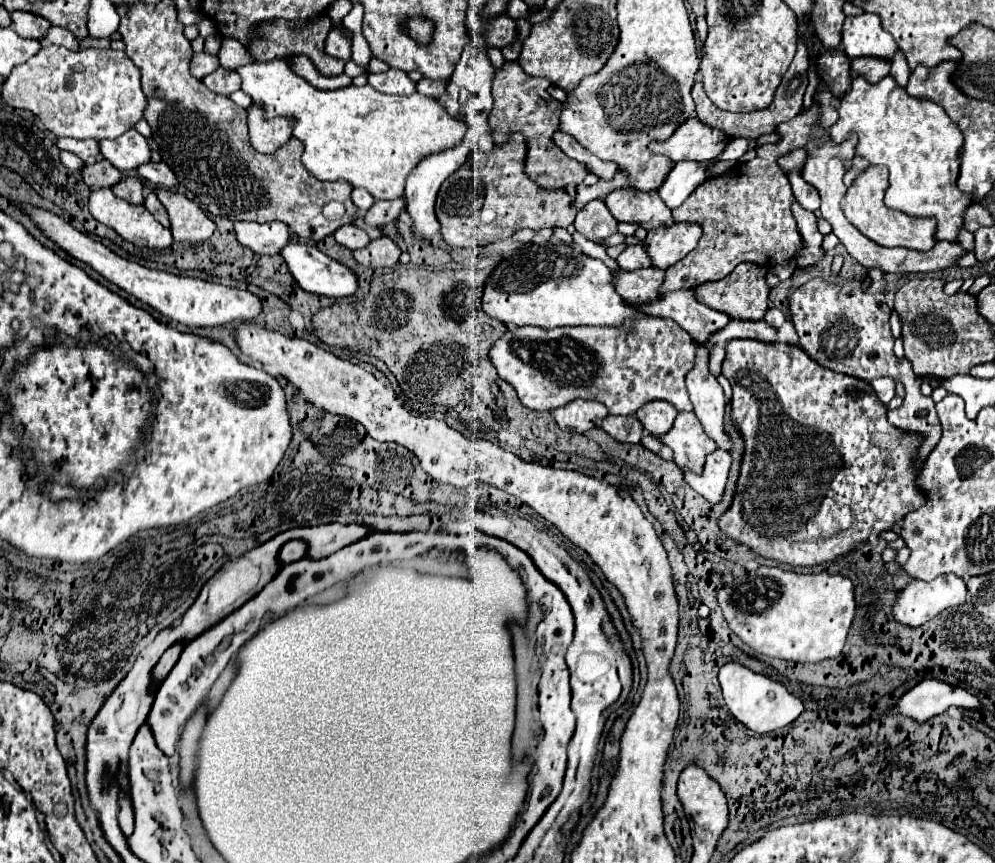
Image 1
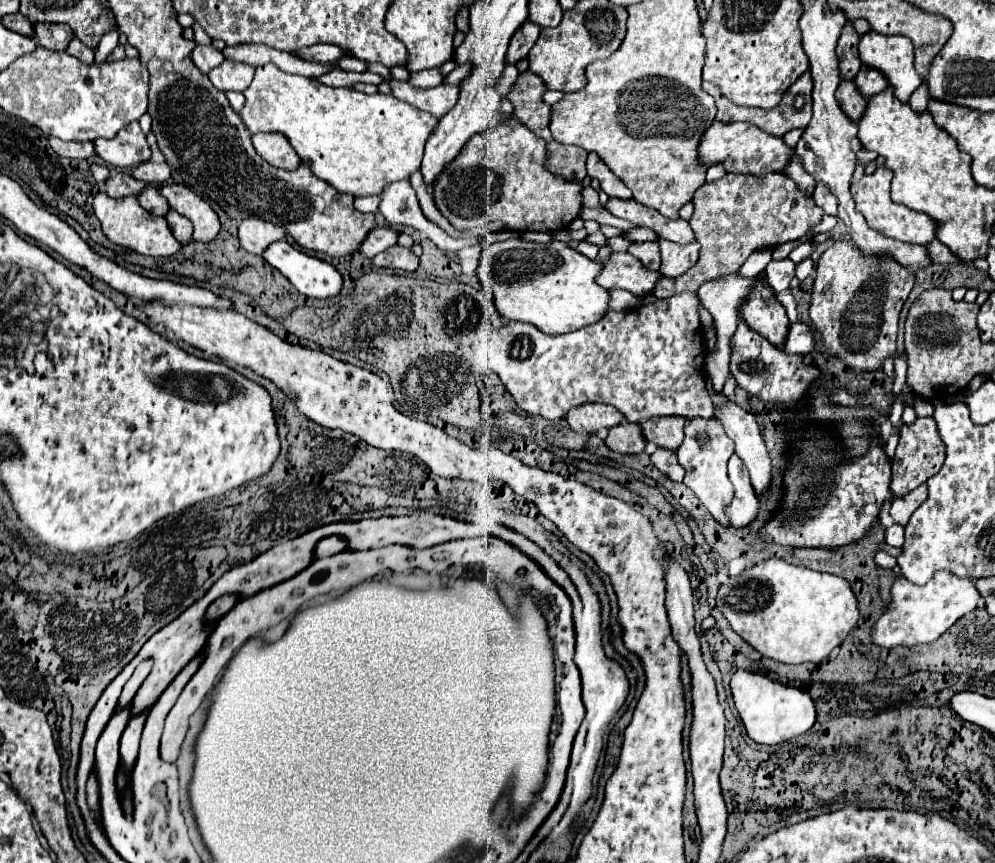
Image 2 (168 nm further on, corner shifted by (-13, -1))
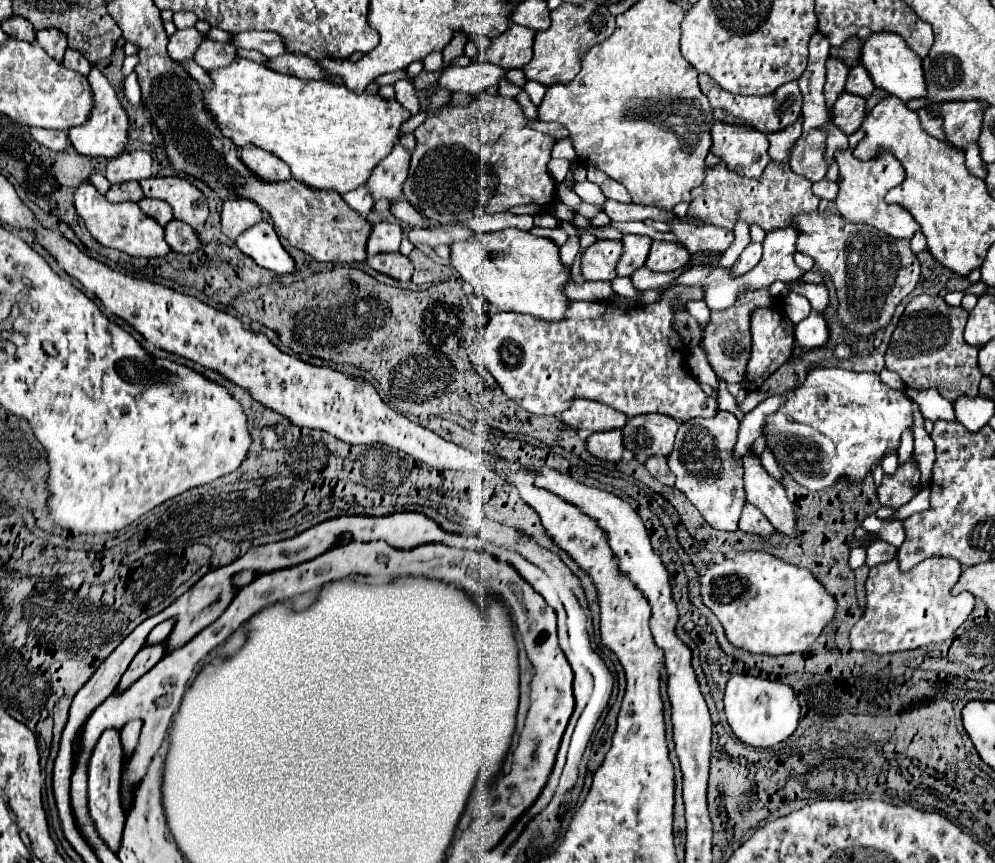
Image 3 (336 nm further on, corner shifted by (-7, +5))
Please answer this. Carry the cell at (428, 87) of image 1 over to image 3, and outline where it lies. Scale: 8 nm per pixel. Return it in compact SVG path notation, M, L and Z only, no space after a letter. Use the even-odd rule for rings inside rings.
M511 24L509 30L493 38L489 50L479 52L479 56L505 70L523 68L527 60L531 60L531 54L533 54L533 36L535 32L531 32L529 28Z

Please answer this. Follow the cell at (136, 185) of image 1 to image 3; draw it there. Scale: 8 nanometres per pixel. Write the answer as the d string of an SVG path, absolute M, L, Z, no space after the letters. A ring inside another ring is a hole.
M141 198L139 200L139 208L147 214L147 216L151 216L151 218L155 218L161 226L165 226L171 218L173 218L173 212L171 212L171 206L167 204L167 202L163 202L163 200L151 200L151 198Z

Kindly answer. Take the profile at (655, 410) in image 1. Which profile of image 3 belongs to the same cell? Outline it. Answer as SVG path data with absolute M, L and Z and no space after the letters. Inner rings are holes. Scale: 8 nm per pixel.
M641 414L629 418L623 426L623 444L639 462L645 462L645 458L653 454L667 456L673 450L677 428L679 424L677 420L671 420L671 416Z

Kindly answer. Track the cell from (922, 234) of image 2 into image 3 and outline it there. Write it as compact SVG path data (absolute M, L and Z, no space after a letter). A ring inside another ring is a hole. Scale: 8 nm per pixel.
M847 150L847 152L835 152L835 160L839 164L839 174L841 174L839 194L837 194L835 204L845 220L849 220L853 224L869 224L881 232L887 232L889 236L907 238L907 240L919 230L919 224L905 208L887 206L883 200L887 190L897 186L901 182L901 178L905 178L903 166L899 164L899 160L895 156L891 156L891 152L881 152L877 158L861 162L853 156L851 150Z

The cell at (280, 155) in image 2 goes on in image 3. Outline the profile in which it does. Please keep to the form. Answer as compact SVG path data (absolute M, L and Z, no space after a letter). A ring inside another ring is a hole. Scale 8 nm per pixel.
M241 148L239 150L241 160L261 178L265 180L289 180L291 170L283 160L277 156L271 156L271 152L263 152L263 148Z

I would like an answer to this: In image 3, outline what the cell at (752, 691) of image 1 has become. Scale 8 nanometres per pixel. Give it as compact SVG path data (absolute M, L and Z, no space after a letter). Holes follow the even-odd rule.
M733 674L725 688L725 714L733 734L755 748L769 748L789 738L799 724L801 706L795 690L783 682L771 682L757 676Z

